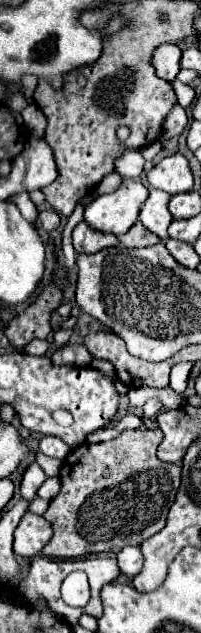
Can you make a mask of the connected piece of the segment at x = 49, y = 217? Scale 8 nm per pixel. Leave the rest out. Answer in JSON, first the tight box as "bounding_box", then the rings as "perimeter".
{"bounding_box":[38,210,60,232],"perimeter":[[[42,210],[40,212],[40,216],[38,216],[38,220],[40,220],[40,224],[42,224],[42,228],[46,230],[46,232],[52,232],[52,230],[56,230],[58,226],[60,226],[60,214],[58,212],[54,212],[54,210]]]}

